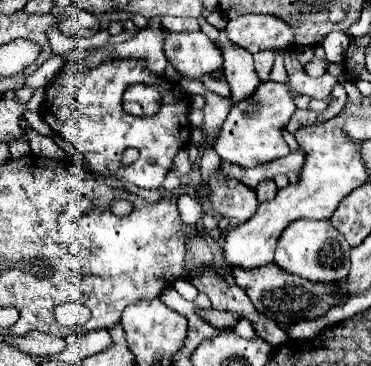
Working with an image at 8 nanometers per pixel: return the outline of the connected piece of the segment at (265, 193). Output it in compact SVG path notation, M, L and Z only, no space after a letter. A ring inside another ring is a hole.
M262 180L262 184L258 184L258 188L256 188L256 196L260 202L274 200L276 192L278 192L278 188L276 188L274 180Z

